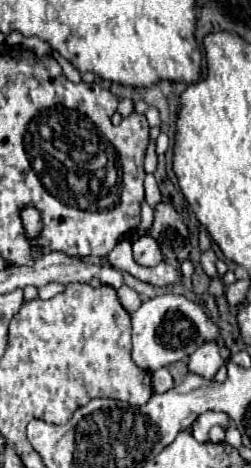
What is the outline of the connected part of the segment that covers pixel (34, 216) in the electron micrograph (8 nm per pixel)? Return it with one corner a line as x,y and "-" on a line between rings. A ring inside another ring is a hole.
24,208
20,212
22,216
22,222
24,222
24,228
26,228
26,236
32,238
32,236
38,236
38,232
42,230
42,222
40,222
40,216
34,208

